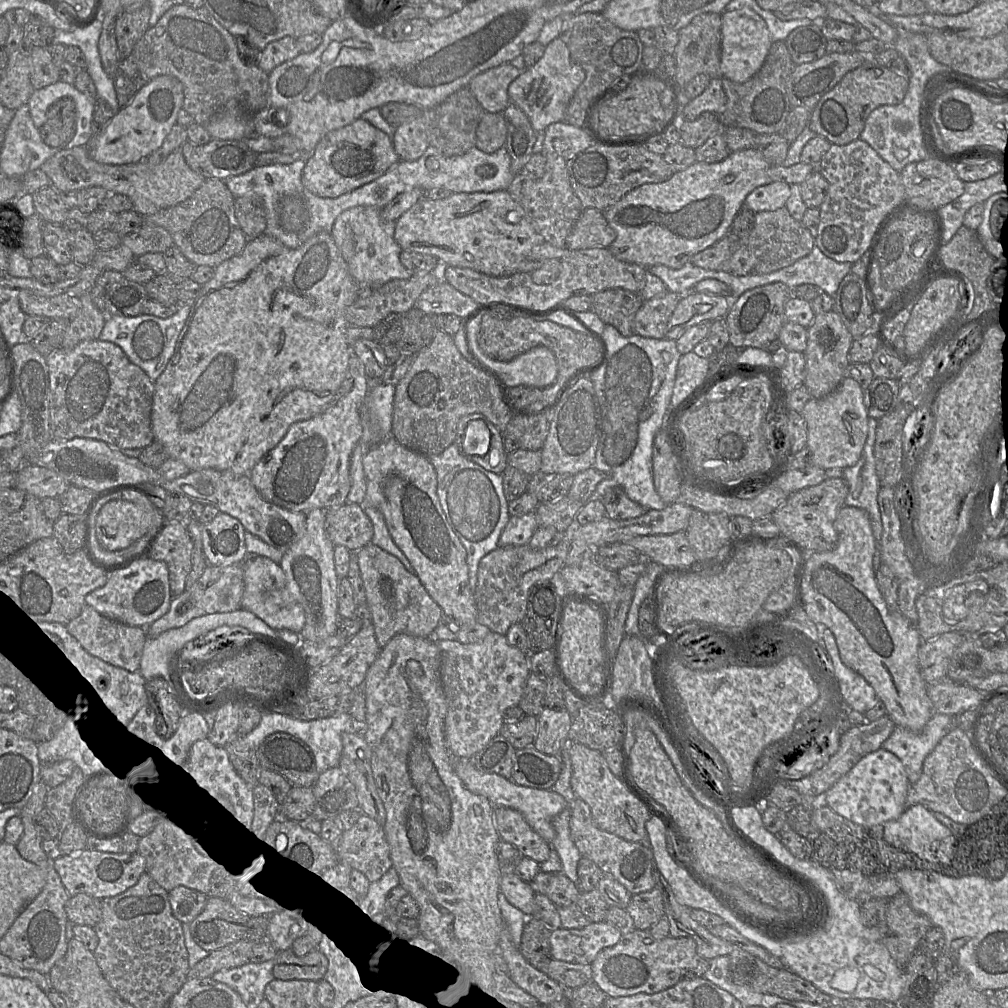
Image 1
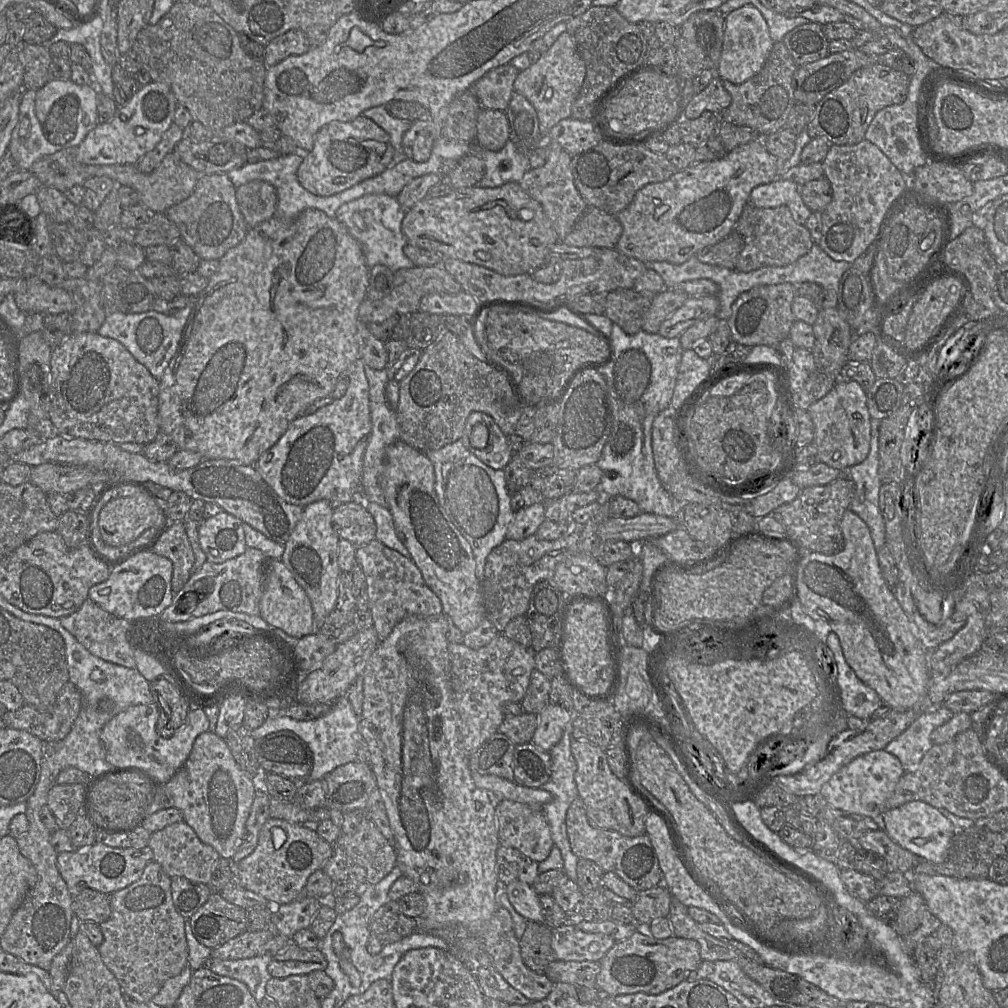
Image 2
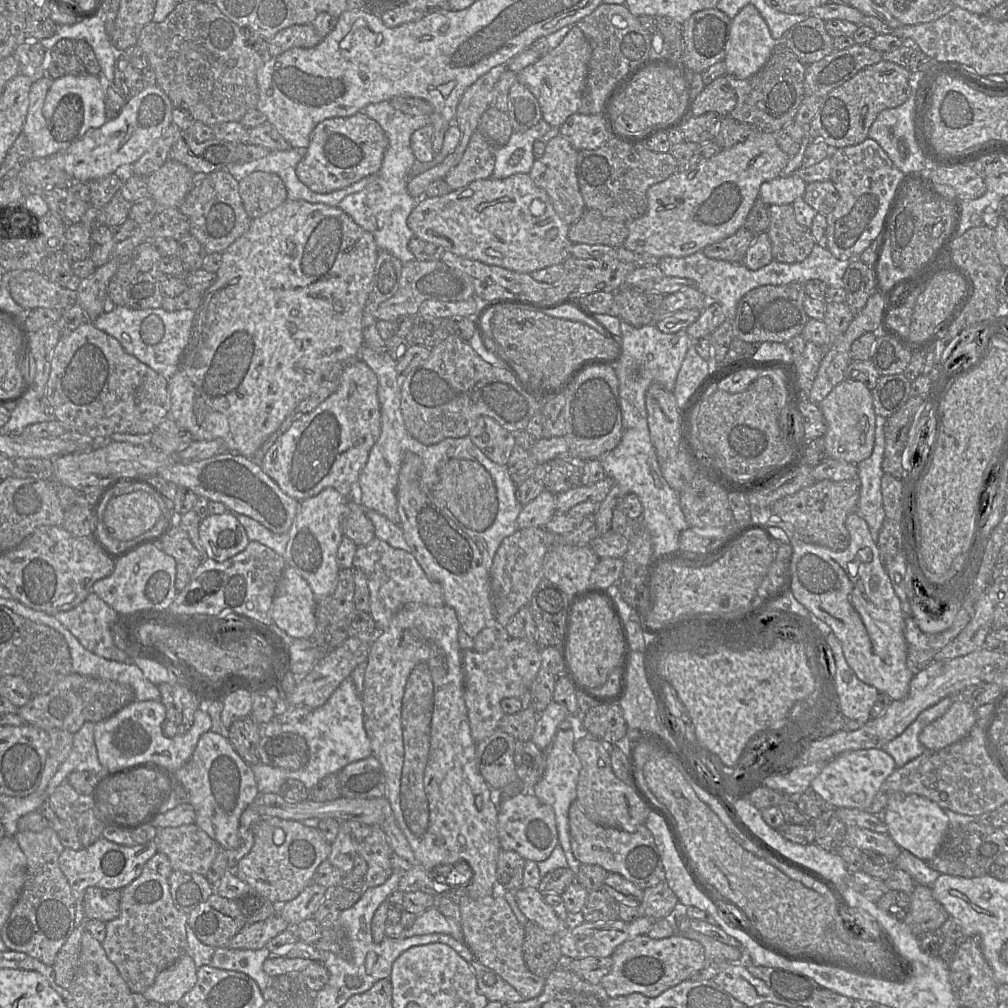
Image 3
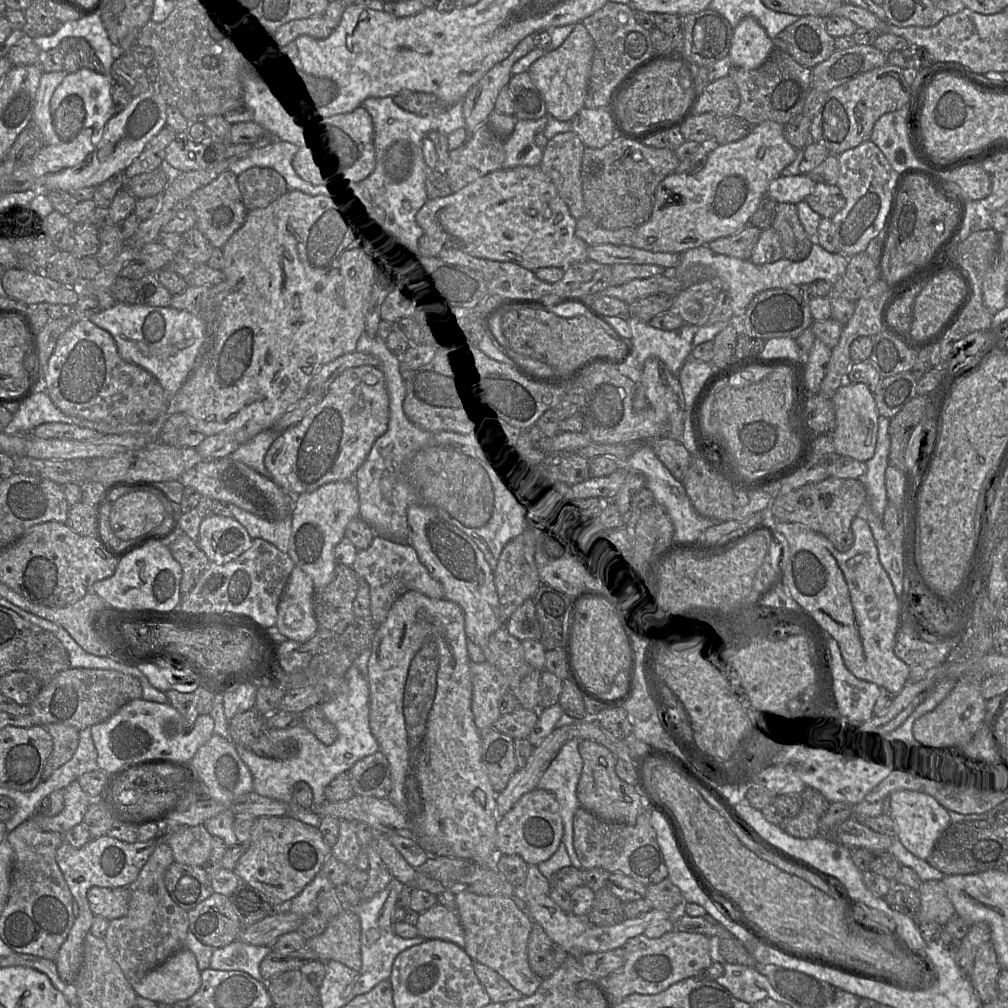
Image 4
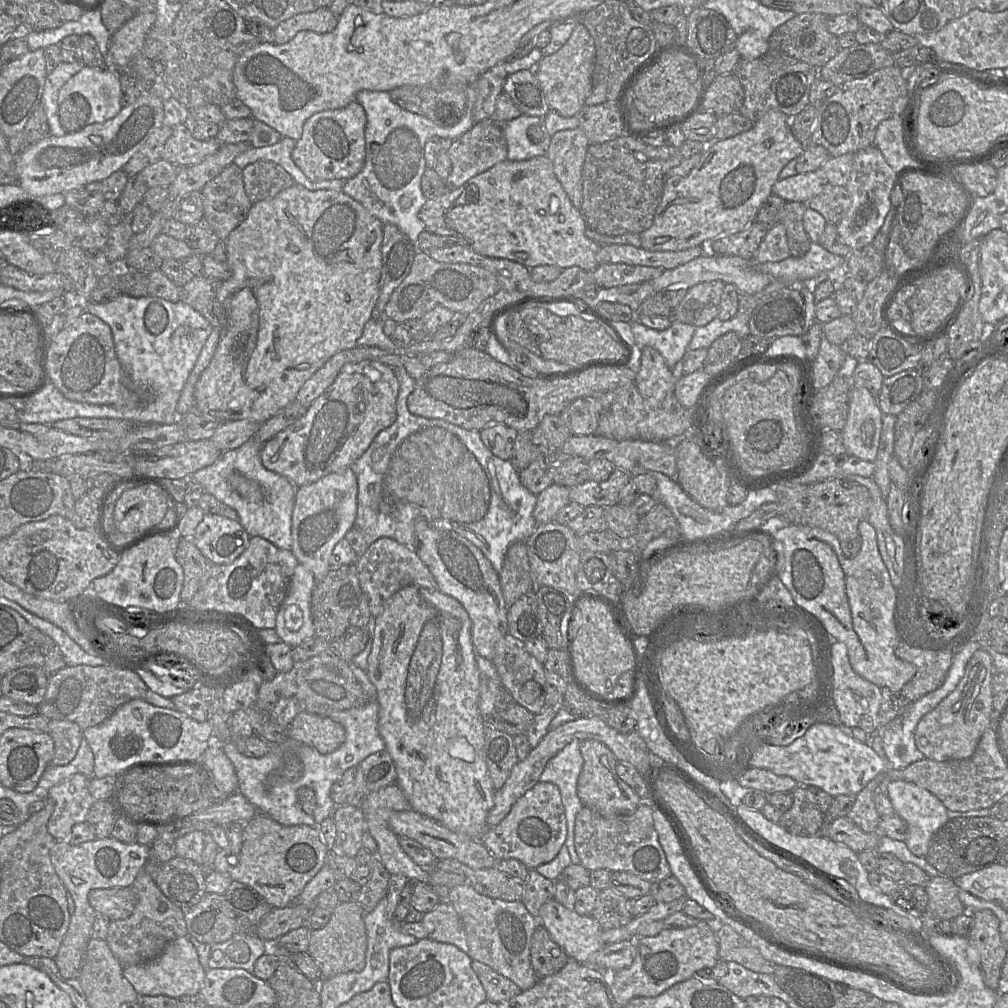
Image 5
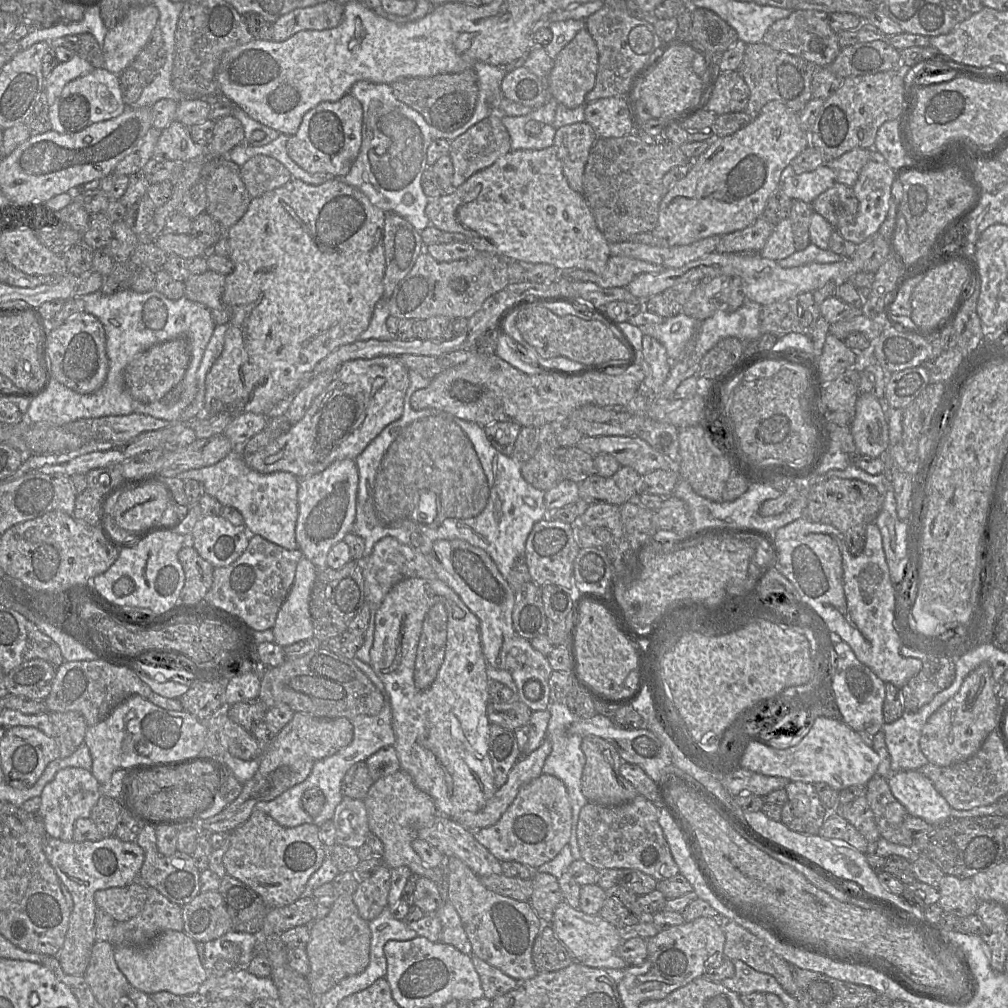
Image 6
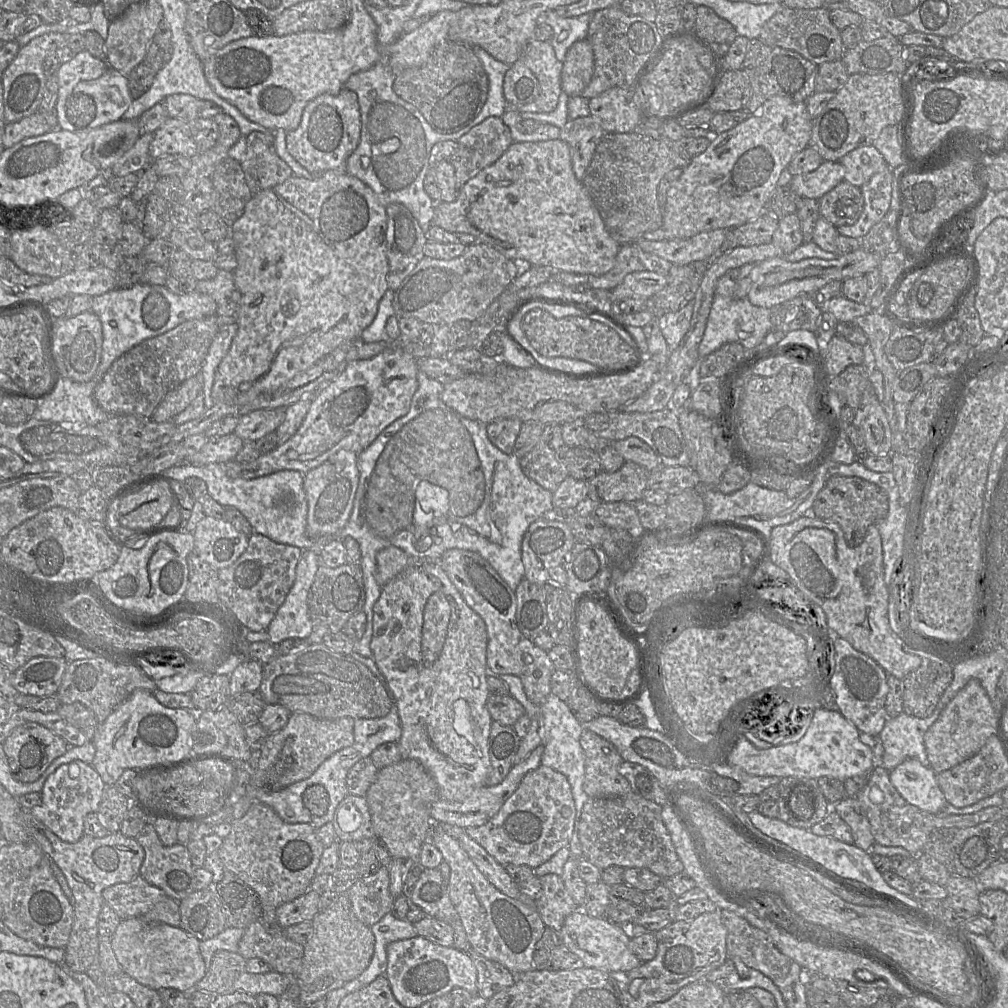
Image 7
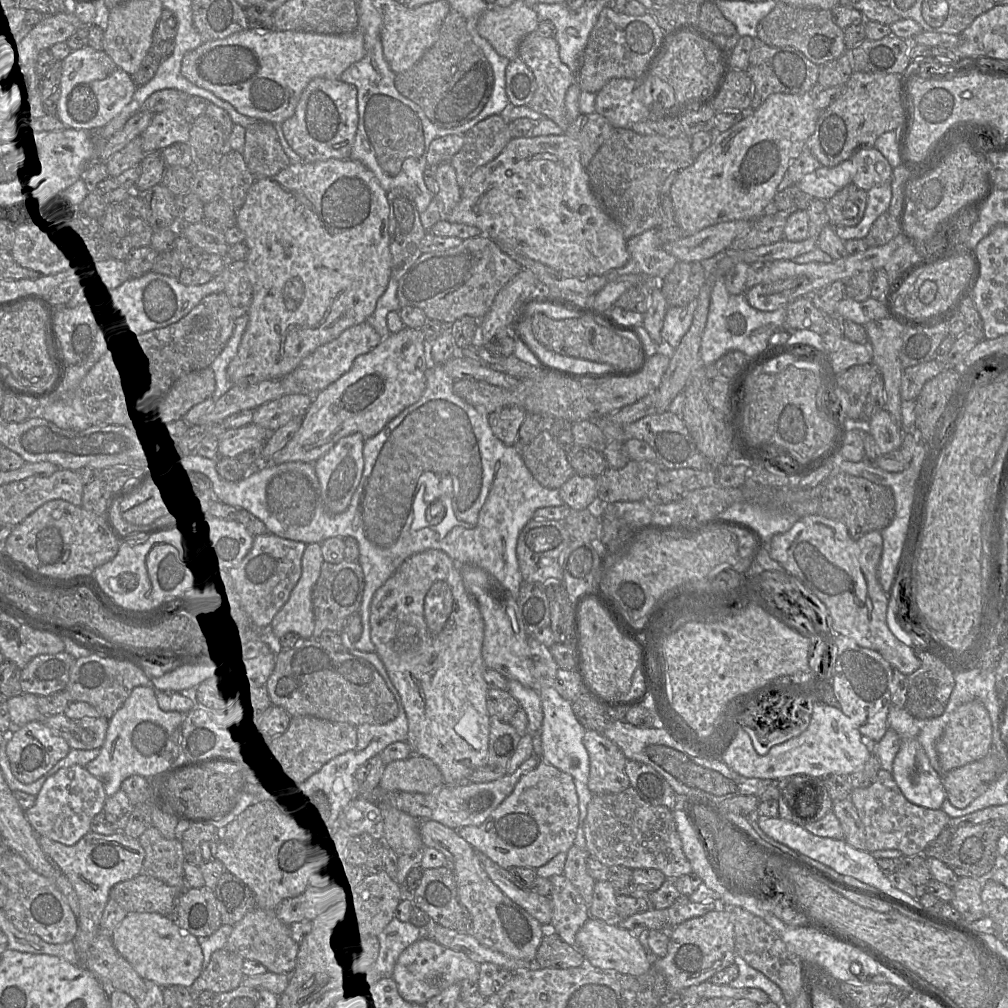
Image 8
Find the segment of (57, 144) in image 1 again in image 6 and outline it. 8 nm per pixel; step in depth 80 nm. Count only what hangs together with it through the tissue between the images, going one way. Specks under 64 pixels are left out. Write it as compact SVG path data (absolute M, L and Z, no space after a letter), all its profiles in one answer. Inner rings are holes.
M70 95L60 100L60 120L67 133L77 133L92 125L89 123L93 102L81 95Z

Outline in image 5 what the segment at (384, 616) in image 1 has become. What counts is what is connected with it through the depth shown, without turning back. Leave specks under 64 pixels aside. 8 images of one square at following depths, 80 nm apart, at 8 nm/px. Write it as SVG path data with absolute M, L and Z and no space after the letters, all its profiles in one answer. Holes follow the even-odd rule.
M381 537L370 544L363 555L355 562L361 589L369 599L371 614L378 616L389 598L407 585L419 585L429 590L438 589L437 582L420 559L417 549L410 549L396 540Z

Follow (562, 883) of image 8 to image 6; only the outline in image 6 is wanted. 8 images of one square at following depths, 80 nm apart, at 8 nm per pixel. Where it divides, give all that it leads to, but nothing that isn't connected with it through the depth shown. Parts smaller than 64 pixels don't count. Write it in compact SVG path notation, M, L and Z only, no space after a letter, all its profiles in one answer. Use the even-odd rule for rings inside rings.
M534 872L531 880L533 892L529 903L541 921L550 924L556 907L563 901L558 879L548 873Z

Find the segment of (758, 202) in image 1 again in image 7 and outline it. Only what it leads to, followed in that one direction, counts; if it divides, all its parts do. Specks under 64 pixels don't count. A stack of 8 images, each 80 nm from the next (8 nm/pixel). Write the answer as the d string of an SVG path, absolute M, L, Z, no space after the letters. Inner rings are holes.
M823 161L810 173L792 176L788 186L801 198L819 200L842 182L844 175L845 168L839 161Z

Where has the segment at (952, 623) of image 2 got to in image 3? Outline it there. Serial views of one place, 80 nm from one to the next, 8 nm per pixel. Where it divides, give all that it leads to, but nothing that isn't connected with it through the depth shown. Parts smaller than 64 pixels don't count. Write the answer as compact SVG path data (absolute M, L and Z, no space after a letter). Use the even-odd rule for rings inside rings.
M961 608L952 626L940 633L929 634L923 632L915 619L906 616L904 623L904 637L907 643L907 661L909 667L915 672L926 668L934 661L935 655L948 643L955 639L972 619L966 609Z

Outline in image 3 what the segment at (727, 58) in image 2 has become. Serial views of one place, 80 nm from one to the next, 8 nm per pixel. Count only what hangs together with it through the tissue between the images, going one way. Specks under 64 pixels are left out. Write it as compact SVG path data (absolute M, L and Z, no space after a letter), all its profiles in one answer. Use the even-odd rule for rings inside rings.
M748 4L731 19L731 29L724 58L725 75L737 79L746 79L758 72L768 61L776 41L770 33L768 25L757 10Z

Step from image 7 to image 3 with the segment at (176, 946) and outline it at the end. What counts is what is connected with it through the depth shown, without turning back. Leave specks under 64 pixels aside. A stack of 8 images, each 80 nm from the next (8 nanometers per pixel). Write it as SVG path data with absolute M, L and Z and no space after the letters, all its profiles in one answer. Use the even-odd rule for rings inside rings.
M185 953L172 966L161 971L142 995L165 1006L178 1002L196 984L197 969L192 957Z

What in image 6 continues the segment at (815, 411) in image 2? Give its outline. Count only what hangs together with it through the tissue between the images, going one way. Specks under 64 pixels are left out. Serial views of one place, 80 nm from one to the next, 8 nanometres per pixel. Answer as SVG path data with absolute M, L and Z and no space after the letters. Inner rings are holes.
M859 394L850 431L858 451L878 458L889 444L886 406L872 394Z

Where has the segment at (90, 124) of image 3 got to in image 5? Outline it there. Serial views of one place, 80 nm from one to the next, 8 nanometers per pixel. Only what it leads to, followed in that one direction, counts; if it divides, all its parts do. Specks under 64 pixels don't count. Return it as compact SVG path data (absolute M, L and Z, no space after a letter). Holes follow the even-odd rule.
M84 66L60 89L58 106L72 94L83 94L91 102L93 112L89 118L90 124L112 119L122 109L119 77L113 70Z

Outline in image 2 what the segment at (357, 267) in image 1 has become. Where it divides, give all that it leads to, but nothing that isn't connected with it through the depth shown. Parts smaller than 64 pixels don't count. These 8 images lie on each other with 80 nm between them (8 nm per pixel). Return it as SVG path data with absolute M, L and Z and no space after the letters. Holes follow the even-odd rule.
M367 194L341 205L335 218L343 223L358 241L370 269L375 265L384 265L396 272L399 269L414 267L413 262L403 252L404 246L408 243L401 229L405 215L406 211L400 206L396 197Z

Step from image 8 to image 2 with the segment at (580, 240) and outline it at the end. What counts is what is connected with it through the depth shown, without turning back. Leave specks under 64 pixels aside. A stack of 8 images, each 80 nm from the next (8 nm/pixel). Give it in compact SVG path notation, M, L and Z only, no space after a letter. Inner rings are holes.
M509 182L495 188L475 185L452 190L446 196L426 197L406 211L401 229L411 245L436 251L444 258L454 258L488 268L503 276L533 272L547 263L550 247L559 242L542 206L517 182Z

